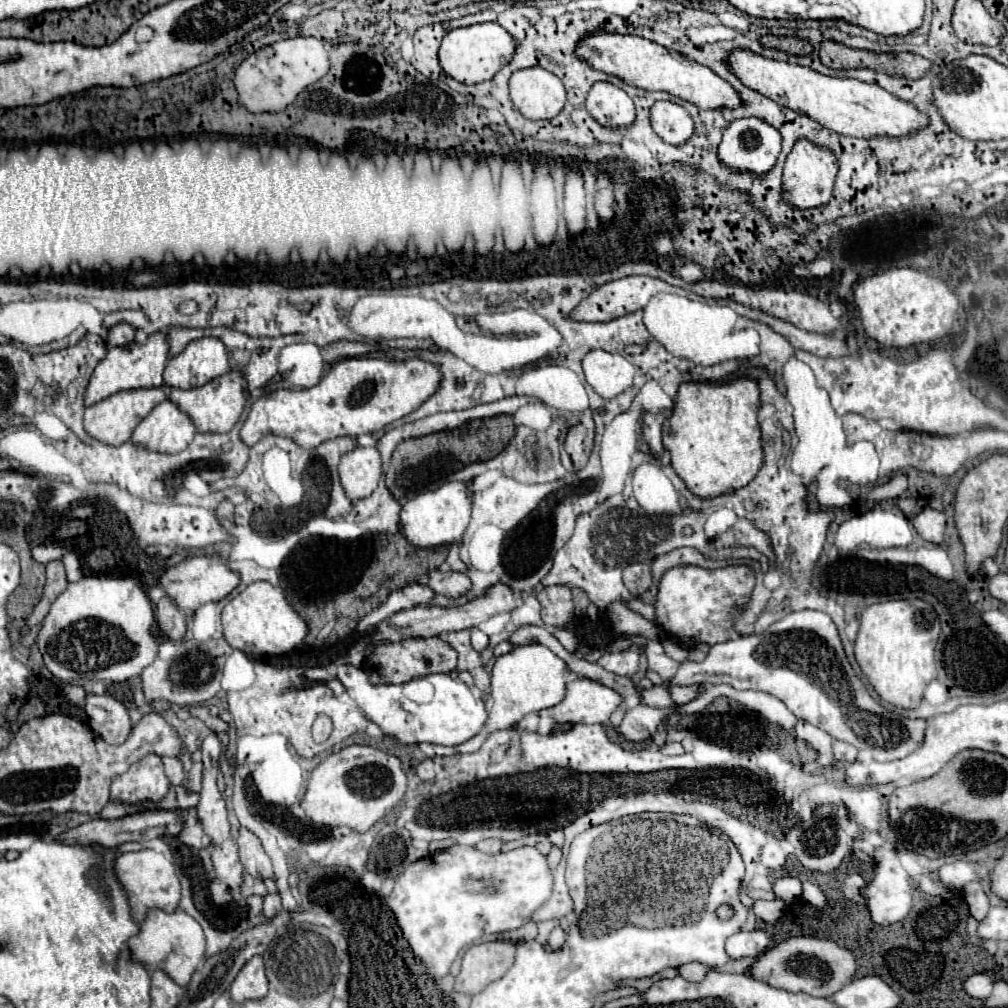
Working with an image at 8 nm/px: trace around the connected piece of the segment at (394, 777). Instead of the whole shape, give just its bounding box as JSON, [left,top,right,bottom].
[302,746,406,832]

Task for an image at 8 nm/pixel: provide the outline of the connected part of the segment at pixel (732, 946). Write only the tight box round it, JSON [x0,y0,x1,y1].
[726,930,770,958]

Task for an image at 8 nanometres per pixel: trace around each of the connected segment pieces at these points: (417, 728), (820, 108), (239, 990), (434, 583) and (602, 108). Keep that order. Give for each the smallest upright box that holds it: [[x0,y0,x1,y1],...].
[[336,664,486,746],[726,48,928,138],[230,954,268,1002],[426,572,470,596],[586,82,636,126]]

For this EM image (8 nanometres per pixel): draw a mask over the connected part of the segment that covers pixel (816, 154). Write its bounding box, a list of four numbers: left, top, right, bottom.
[784,140,838,208]

